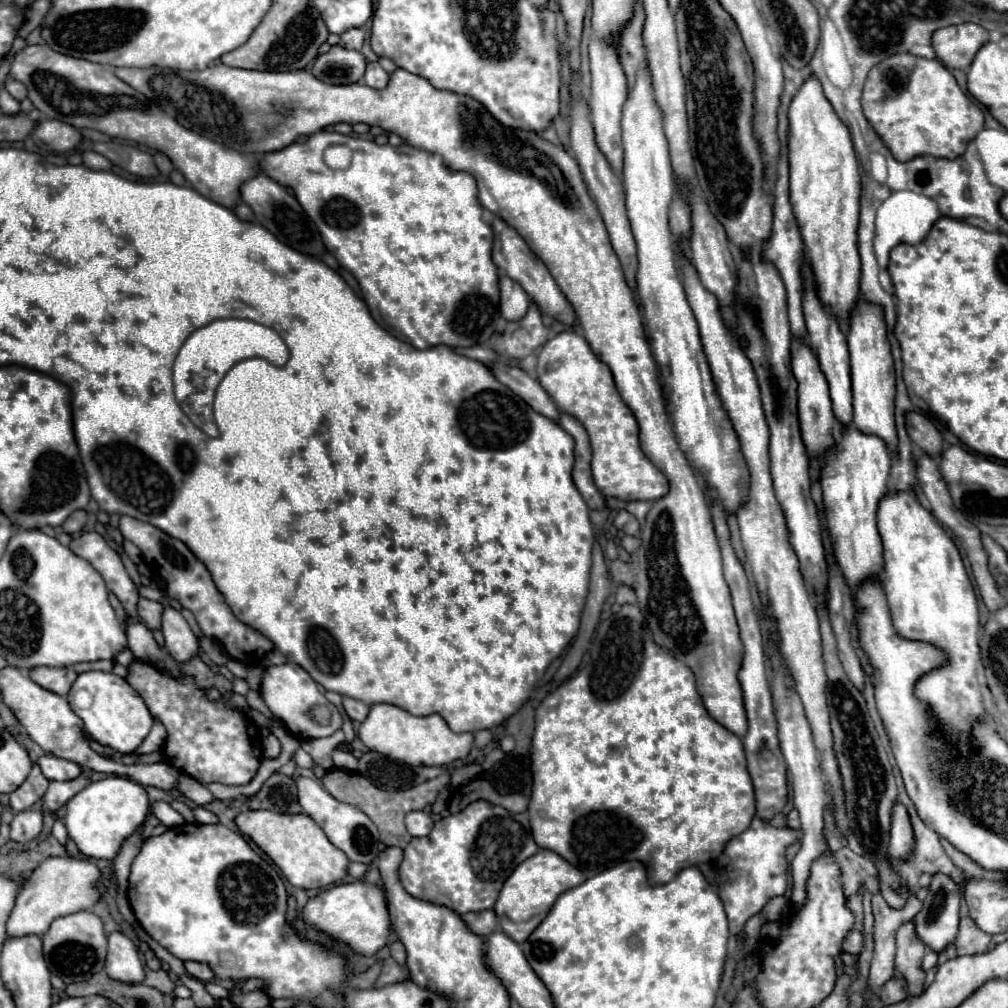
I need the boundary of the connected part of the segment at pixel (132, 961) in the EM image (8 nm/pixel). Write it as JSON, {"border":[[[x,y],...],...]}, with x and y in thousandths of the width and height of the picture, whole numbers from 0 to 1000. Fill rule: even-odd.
{"border":[[[122,926],[108,928],[104,965],[112,973],[122,973],[122,975],[140,975],[144,971],[136,939],[126,928]]]}

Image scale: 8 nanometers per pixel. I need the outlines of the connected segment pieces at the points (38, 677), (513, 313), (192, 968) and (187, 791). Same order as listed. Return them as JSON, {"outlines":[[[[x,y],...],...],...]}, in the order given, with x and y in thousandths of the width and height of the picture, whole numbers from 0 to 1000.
{"outlines":[[[[35,662],[29,666],[29,672],[41,680],[47,686],[53,686],[57,689],[66,689],[70,680],[76,674],[76,668],[70,662],[64,664],[53,664],[53,662]]],[[[503,273],[495,277],[495,287],[497,287],[497,313],[501,314],[501,318],[515,318],[515,314],[523,311],[527,301],[523,291],[517,287],[515,281],[511,281]]],[[[186,953],[184,955],[184,961],[189,969],[197,971],[197,973],[209,973],[213,969],[211,961],[205,957],[205,955],[193,955],[193,953]]],[[[180,769],[180,771],[178,771],[176,783],[178,783],[184,791],[188,791],[189,795],[193,795],[195,799],[207,799],[207,797],[213,795],[211,787],[209,787],[203,779],[191,775],[191,771],[188,771],[188,769]]]]}

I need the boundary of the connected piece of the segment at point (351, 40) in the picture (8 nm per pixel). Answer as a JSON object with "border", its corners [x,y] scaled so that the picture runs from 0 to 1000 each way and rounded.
{"border":[[[346,29],[338,35],[338,45],[342,49],[352,49],[356,51],[358,45],[360,45],[360,39],[362,39],[362,33],[358,29]]]}

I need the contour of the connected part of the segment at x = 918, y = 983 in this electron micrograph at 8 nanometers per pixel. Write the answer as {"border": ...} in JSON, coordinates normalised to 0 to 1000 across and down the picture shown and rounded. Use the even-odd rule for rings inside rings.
{"border":[[[898,916],[892,920],[888,938],[890,938],[888,961],[894,965],[898,973],[898,983],[908,989],[918,981],[918,961],[914,959],[914,953],[920,941],[908,928],[906,916]]]}

